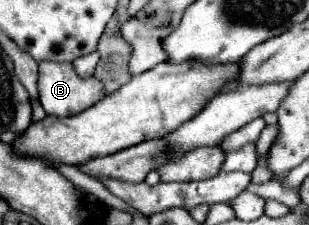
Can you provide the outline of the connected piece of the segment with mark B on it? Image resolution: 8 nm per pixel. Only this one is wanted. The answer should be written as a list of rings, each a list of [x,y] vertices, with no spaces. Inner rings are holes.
[[[40,62],[38,94],[40,94],[38,98],[40,98],[46,114],[54,114],[54,116],[78,114],[78,112],[94,106],[96,102],[100,102],[106,96],[100,80],[96,80],[94,76],[90,76],[90,78],[76,76],[76,70],[72,64],[60,64],[60,62]]]

